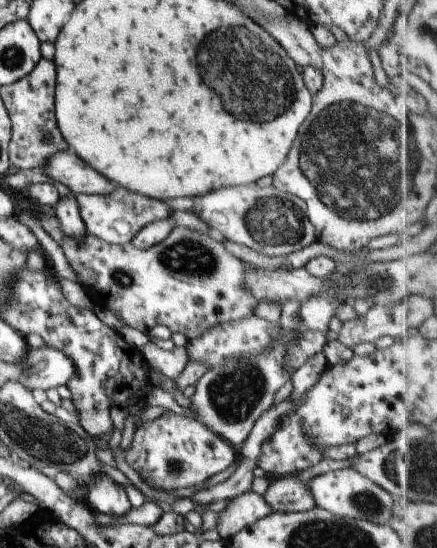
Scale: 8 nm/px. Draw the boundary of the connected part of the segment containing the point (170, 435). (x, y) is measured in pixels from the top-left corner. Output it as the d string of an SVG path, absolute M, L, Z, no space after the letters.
M166 410L158 419L137 427L133 435L133 443L125 453L126 463L142 480L153 481L157 487L165 491L206 482L217 473L225 471L237 458L239 458L238 450L208 426L169 410Z

